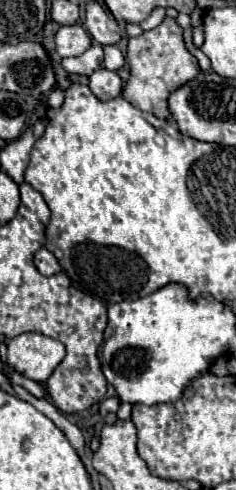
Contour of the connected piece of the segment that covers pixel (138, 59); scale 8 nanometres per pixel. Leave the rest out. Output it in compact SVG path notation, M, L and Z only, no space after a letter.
M165 18L157 28L129 38L127 62L131 68L131 78L127 80L123 98L127 98L127 102L131 102L135 108L151 112L163 120L171 118L167 110L169 94L199 74L197 58L187 50L183 42L183 28L173 18Z

